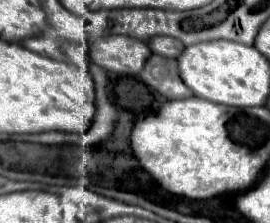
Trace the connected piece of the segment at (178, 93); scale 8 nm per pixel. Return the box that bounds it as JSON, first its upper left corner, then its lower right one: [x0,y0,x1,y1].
[141,55,193,99]

